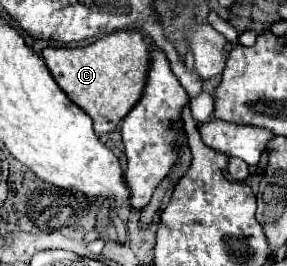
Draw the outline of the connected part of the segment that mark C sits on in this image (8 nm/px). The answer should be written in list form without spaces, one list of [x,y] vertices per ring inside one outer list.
[[[136,29],[112,33],[88,47],[48,47],[42,51],[42,57],[52,77],[60,83],[60,89],[92,117],[98,135],[110,133],[142,95],[148,67],[148,43]]]

